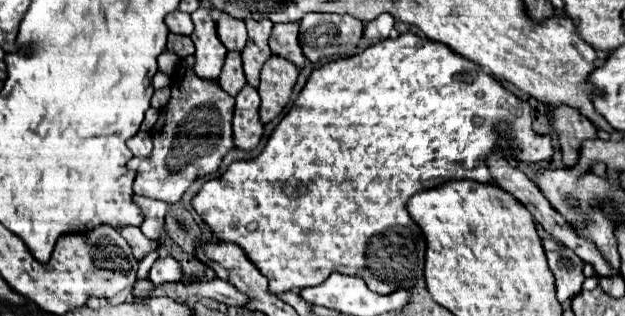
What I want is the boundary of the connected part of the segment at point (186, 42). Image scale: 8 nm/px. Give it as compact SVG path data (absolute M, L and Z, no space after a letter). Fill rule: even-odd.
M169 34L169 42L167 42L167 50L175 52L179 58L185 58L189 54L195 52L195 46L191 42L189 36L179 36L179 34Z

